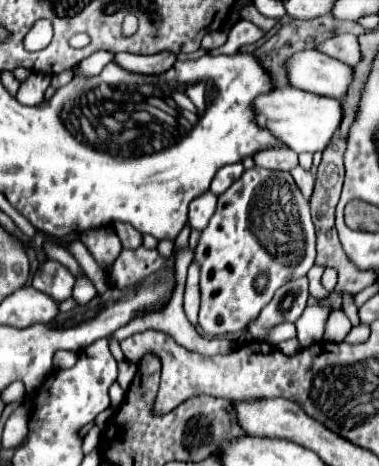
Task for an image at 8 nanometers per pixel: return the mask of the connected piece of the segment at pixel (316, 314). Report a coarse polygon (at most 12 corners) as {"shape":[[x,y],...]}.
{"shape":[[326,301],[308,305],[296,321],[298,341],[310,347],[324,337],[332,315]]}

